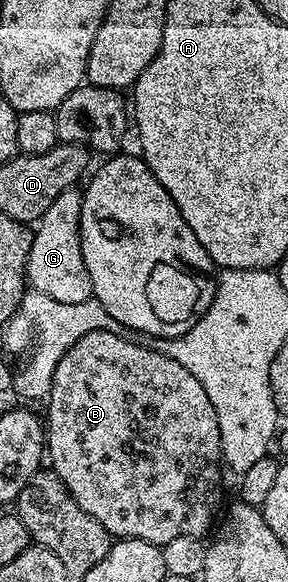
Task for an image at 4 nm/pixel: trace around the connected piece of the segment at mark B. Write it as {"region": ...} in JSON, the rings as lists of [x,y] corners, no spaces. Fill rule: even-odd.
{"region":[[[95,330],[91,334],[83,334],[83,338],[79,338],[79,342],[75,342],[75,346],[71,346],[71,350],[67,350],[67,354],[63,354],[63,358],[59,362],[59,366],[55,366],[55,374],[53,381],[49,384],[49,395],[47,397],[47,405],[49,404],[49,420],[47,416],[47,460],[51,465],[51,470],[58,476],[67,486],[67,490],[71,494],[71,498],[75,498],[75,502],[79,502],[79,506],[83,506],[83,510],[87,510],[87,514],[91,514],[91,518],[95,518],[95,522],[99,522],[106,528],[115,538],[124,538],[126,540],[142,540],[148,544],[164,546],[167,542],[171,542],[171,538],[183,538],[184,536],[200,536],[206,535],[205,531],[213,524],[213,515],[217,512],[217,503],[221,500],[221,468],[223,472],[223,461],[221,459],[221,439],[219,438],[219,422],[215,418],[215,406],[211,406],[211,398],[207,398],[207,390],[203,390],[203,386],[199,386],[195,374],[190,374],[188,370],[183,370],[183,366],[179,366],[179,362],[175,362],[171,358],[167,358],[162,352],[157,352],[153,348],[147,346],[135,346],[135,342],[127,342],[127,338],[119,338],[119,334],[111,334],[105,330]]]}

